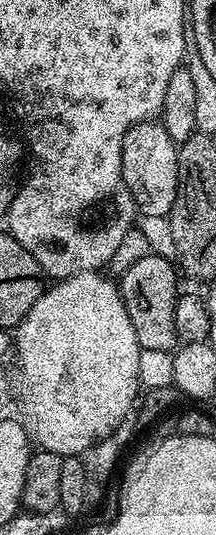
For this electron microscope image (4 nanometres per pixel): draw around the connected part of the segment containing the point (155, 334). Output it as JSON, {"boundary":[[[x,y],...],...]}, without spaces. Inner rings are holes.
{"boundary":[[[153,254],[140,258],[140,262],[128,266],[128,270],[120,274],[124,306],[127,307],[141,349],[174,352],[179,347],[180,341],[174,322],[174,311],[180,295],[177,275],[179,273],[169,259]]]}

